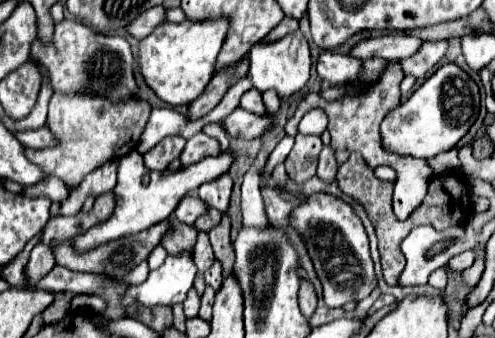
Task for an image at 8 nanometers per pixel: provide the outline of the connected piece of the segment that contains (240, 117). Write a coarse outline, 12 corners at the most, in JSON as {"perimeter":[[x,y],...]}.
{"perimeter":[[236,108],[224,118],[234,138],[254,140],[272,128],[272,114]]}

